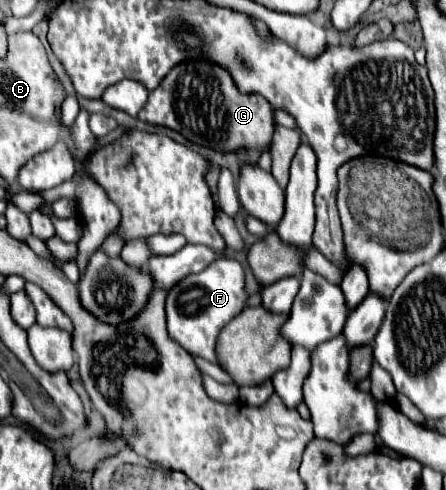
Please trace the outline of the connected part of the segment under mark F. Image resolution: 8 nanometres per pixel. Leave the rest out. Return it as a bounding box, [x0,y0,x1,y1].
[167,259,249,363]

